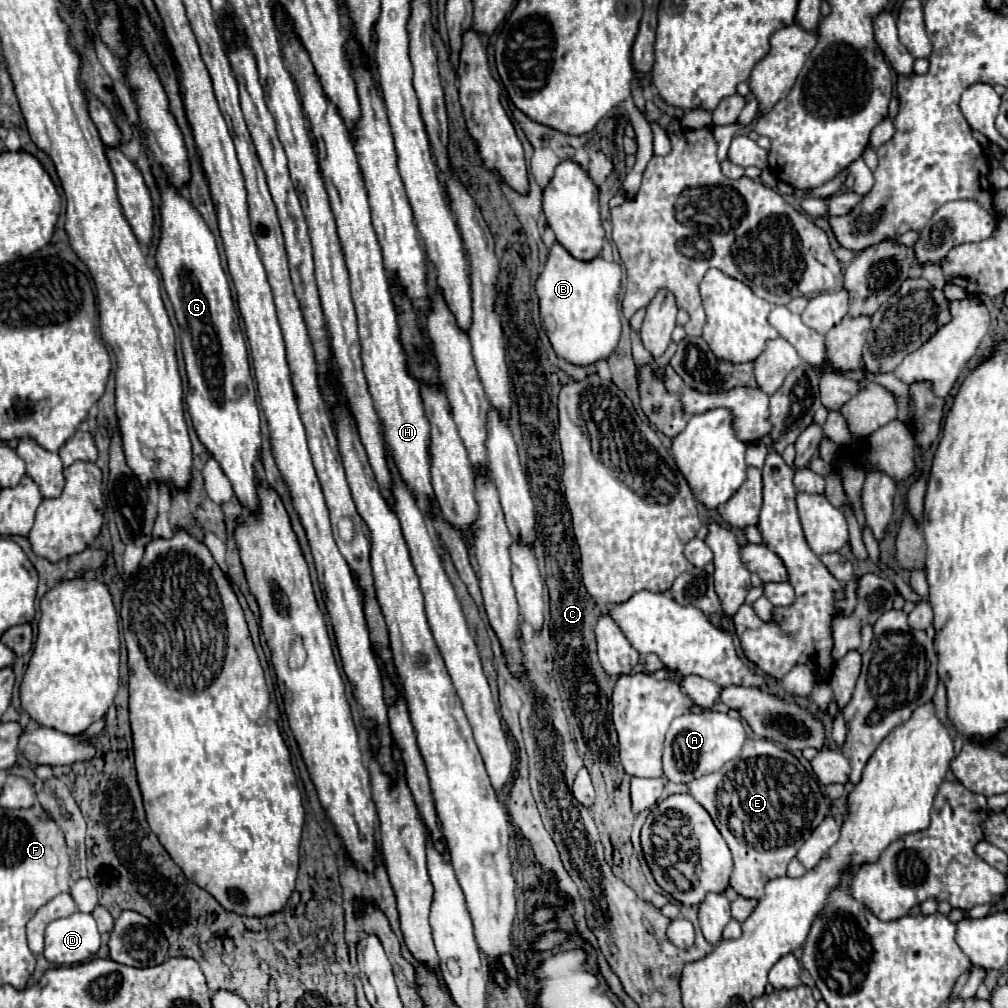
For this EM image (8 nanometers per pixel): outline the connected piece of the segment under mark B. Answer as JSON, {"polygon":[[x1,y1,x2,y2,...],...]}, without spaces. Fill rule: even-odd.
{"polygon":[[554,241,544,271,536,281,536,293,540,299,542,327,558,357,574,365,590,365,612,355,622,331,618,311,620,279,620,263,602,257,580,261]]}

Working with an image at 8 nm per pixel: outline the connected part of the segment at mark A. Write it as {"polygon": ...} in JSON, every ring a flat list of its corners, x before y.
{"polygon":[[684,713,676,717,664,739,664,775,674,783,690,783,692,779,720,771,726,761,740,755,746,741,746,729,740,719,732,719,726,713]]}

